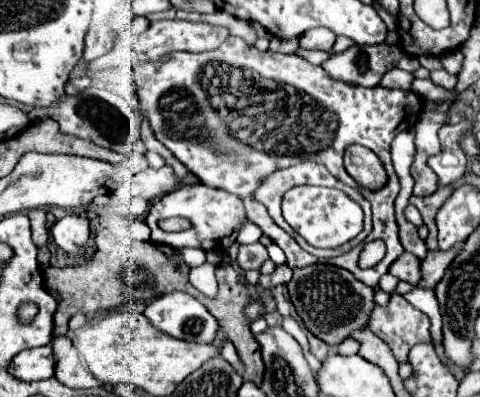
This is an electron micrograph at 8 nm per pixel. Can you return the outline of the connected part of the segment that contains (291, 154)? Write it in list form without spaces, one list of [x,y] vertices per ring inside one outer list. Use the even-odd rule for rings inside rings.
[[[229,35],[215,51],[177,51],[159,57],[155,63],[143,63],[143,115],[149,119],[155,139],[207,187],[241,195],[249,221],[273,221],[265,205],[251,197],[251,191],[265,175],[303,161],[313,161],[325,165],[333,177],[341,179],[341,183],[357,189],[357,183],[353,183],[343,167],[343,153],[355,143],[375,151],[389,175],[389,183],[381,191],[363,191],[373,207],[373,233],[367,241],[381,239],[387,245],[385,257],[375,267],[359,267],[361,245],[353,247],[345,257],[317,259],[305,253],[281,227],[259,227],[263,235],[285,251],[291,269],[315,265],[319,261],[331,263],[351,271],[373,291],[379,289],[379,279],[389,273],[391,263],[403,253],[393,211],[393,201],[401,187],[391,165],[391,143],[401,129],[417,123],[421,109],[423,101],[419,95],[413,95],[413,91],[343,83],[301,55],[259,51],[235,35]],[[233,151],[249,151],[249,155],[229,157]]]

